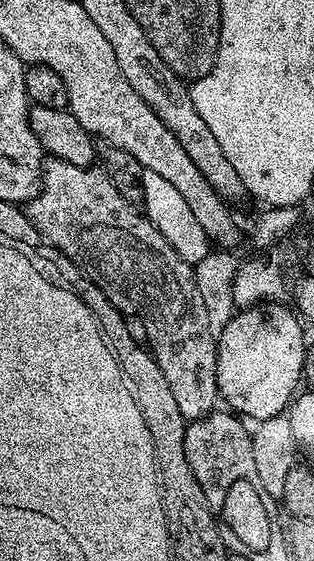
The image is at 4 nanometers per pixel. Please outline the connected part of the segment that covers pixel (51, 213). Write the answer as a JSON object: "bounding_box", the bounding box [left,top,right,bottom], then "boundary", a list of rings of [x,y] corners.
{"bounding_box":[25,159,220,422],"boundary":[[[48,159],[43,166],[43,186],[26,205],[25,211],[40,237],[44,241],[47,239],[59,256],[73,261],[99,287],[101,294],[105,294],[105,298],[117,306],[119,312],[145,322],[149,351],[165,373],[183,419],[188,422],[200,420],[216,411],[220,403],[217,336],[210,330],[208,315],[205,314],[197,282],[192,276],[192,265],[184,262],[181,254],[177,254],[177,250],[165,242],[161,230],[157,230],[157,226],[153,226],[153,222],[134,203],[121,195],[102,167],[82,168],[64,160]]]}

